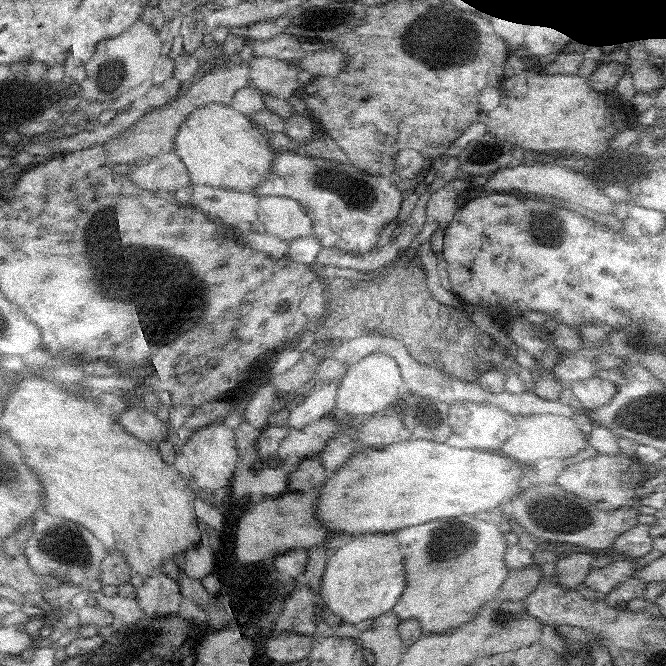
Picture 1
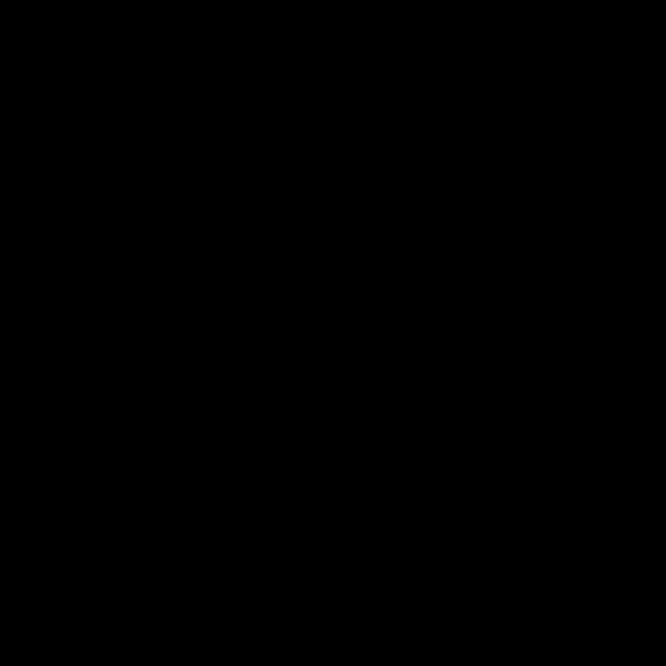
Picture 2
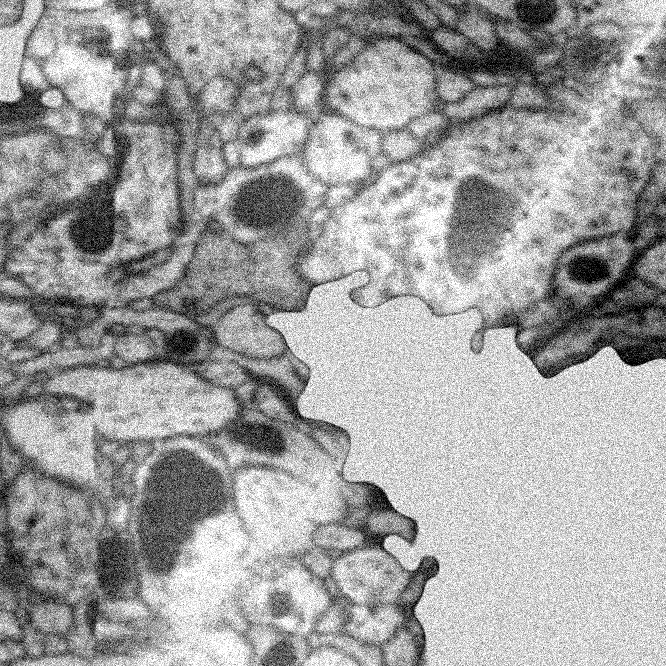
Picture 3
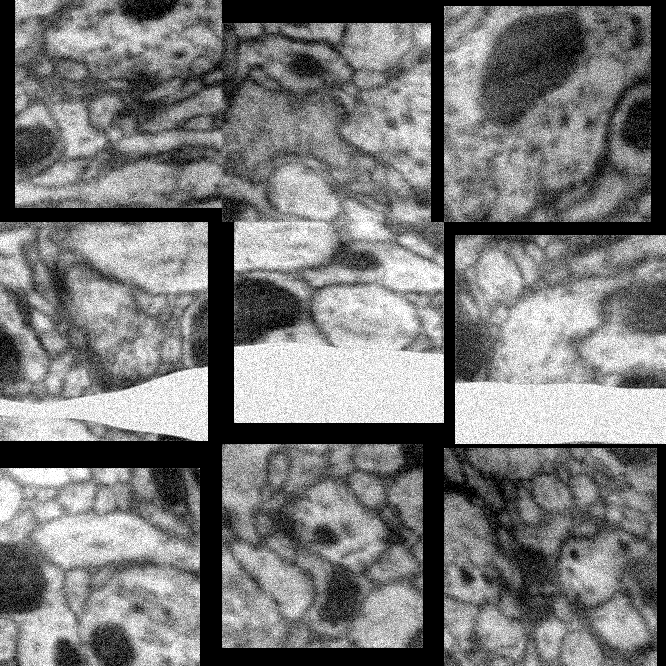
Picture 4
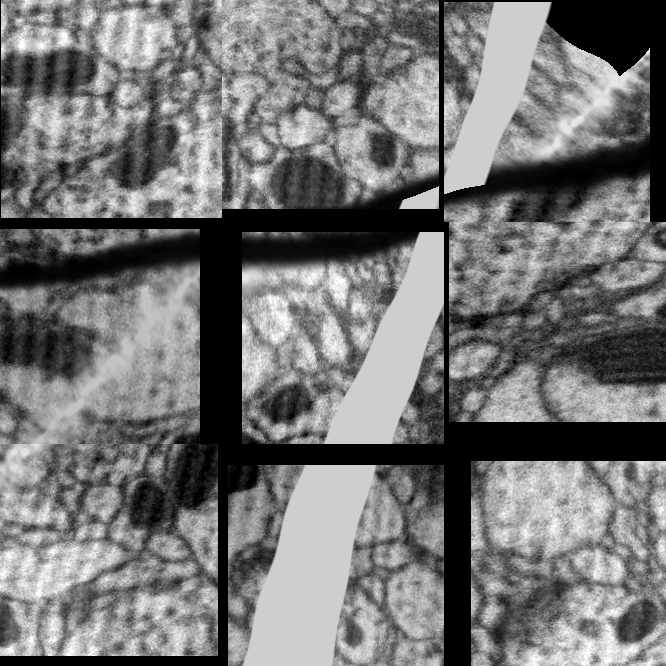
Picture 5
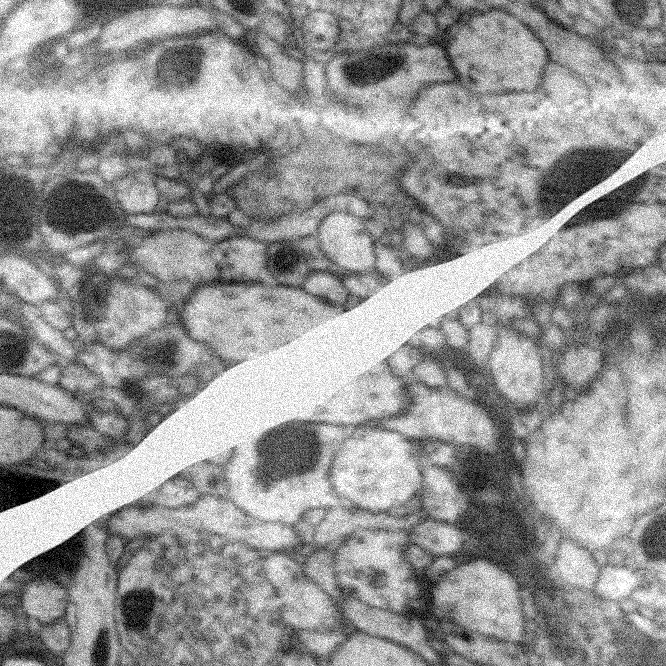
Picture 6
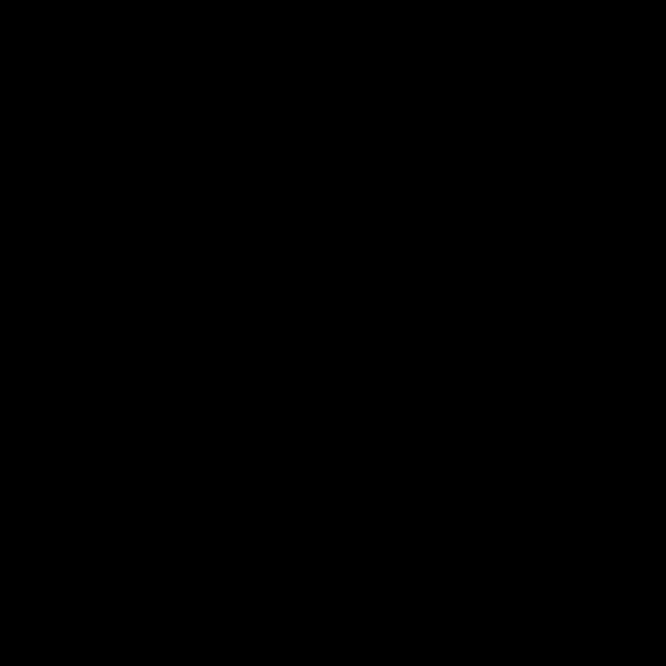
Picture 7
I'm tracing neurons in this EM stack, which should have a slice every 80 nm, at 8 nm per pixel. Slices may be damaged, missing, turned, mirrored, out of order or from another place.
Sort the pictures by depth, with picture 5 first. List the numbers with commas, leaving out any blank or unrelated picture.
5, 3, 4, 6, 1

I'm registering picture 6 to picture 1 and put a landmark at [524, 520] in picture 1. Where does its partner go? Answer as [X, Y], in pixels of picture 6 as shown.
[189, 361]

